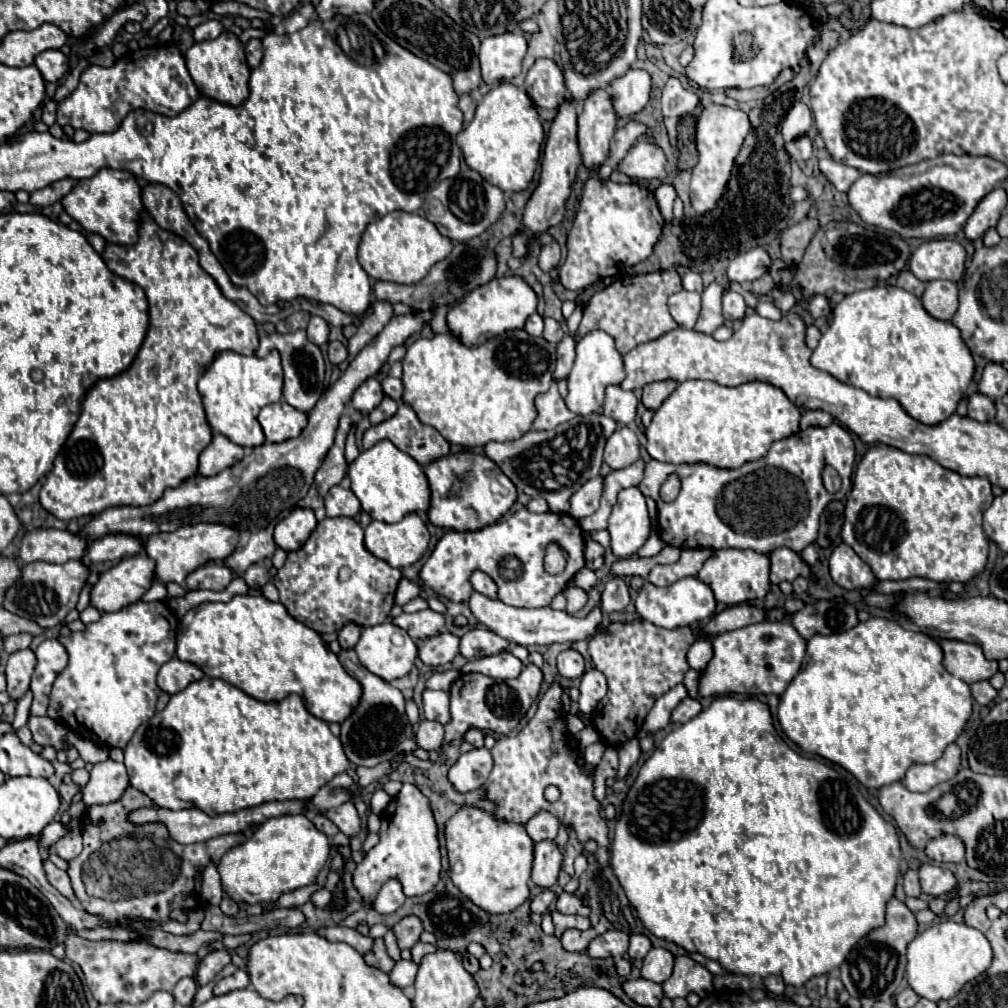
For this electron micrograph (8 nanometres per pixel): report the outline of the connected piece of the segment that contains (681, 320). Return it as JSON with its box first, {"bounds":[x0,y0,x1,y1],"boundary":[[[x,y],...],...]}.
{"bounds":[668,289,700,329],"boundary":[[[682,289],[668,297],[668,309],[680,327],[692,329],[700,313],[700,293],[690,293]]]}

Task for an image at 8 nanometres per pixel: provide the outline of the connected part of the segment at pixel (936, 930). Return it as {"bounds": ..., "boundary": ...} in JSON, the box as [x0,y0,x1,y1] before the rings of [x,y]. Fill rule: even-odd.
{"bounds":[906,921,992,1001],"boundary":[[[940,921],[926,931],[918,933],[908,945],[908,965],[906,965],[906,979],[908,985],[920,995],[930,1001],[952,999],[964,983],[972,981],[980,973],[990,967],[992,961],[992,947],[988,939],[974,927],[966,923],[954,921]]]}

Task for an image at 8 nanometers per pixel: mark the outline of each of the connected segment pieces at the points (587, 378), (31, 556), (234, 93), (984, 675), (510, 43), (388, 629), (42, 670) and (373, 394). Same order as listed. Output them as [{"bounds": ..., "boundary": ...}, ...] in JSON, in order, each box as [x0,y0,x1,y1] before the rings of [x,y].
[{"bounds":[566,331,624,415],"boundary":[[[592,331],[576,343],[576,361],[568,375],[566,407],[576,415],[596,413],[604,405],[604,389],[608,385],[620,385],[624,379],[622,355],[614,347],[614,339],[604,331]]]},{"bounds":[20,529,88,563],"boundary":[[[36,529],[26,533],[20,547],[20,559],[24,563],[48,561],[66,563],[70,559],[80,559],[88,547],[86,537],[74,535],[60,529]]]},{"bounds":[186,31,250,105],"boundary":[[[224,31],[220,37],[210,39],[210,41],[200,41],[194,43],[186,51],[186,67],[198,87],[198,91],[210,99],[216,99],[226,105],[240,105],[248,99],[250,89],[248,89],[248,77],[250,77],[250,67],[246,65],[246,55],[244,55],[244,45],[242,41],[230,33]]]},{"bounds":[940,641,998,685],"boundary":[[[940,641],[940,645],[944,651],[944,667],[968,685],[988,681],[998,671],[998,663],[986,659],[978,645],[962,641]]]},{"bounds":[480,33,526,85],"boundary":[[[502,33],[488,37],[480,47],[482,79],[488,85],[510,81],[520,75],[522,59],[526,55],[526,37],[522,33]]]},{"bounds":[354,621,418,681],"boundary":[[[390,621],[380,623],[380,625],[374,625],[374,627],[364,627],[362,629],[362,635],[360,635],[360,641],[356,643],[354,651],[356,651],[358,659],[360,659],[360,663],[370,673],[378,675],[384,681],[392,681],[392,679],[398,679],[398,677],[408,675],[408,671],[414,667],[414,659],[418,655],[418,649],[416,649],[414,639],[404,629],[398,629]]]},{"bounds":[30,639,68,717],"boundary":[[[44,639],[36,649],[36,657],[38,657],[38,665],[34,669],[32,685],[30,685],[34,693],[30,715],[42,717],[46,715],[50,703],[52,683],[58,677],[58,673],[62,673],[62,669],[68,665],[68,653],[58,639]]]},{"bounds":[350,377,384,413],"boundary":[[[370,377],[370,379],[366,379],[356,391],[354,391],[354,395],[352,395],[352,399],[350,399],[350,405],[354,407],[354,409],[358,409],[360,413],[370,413],[380,401],[384,399],[384,391],[382,391],[382,387],[380,387],[380,383],[374,379],[374,377]]]}]

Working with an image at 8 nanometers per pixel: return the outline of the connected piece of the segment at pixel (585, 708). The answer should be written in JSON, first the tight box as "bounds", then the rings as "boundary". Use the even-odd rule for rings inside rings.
{"bounds":[580,669,606,715],"boundary":[[[598,669],[586,671],[580,681],[580,711],[590,715],[594,707],[600,703],[600,699],[606,695],[606,691],[606,677]]]}

